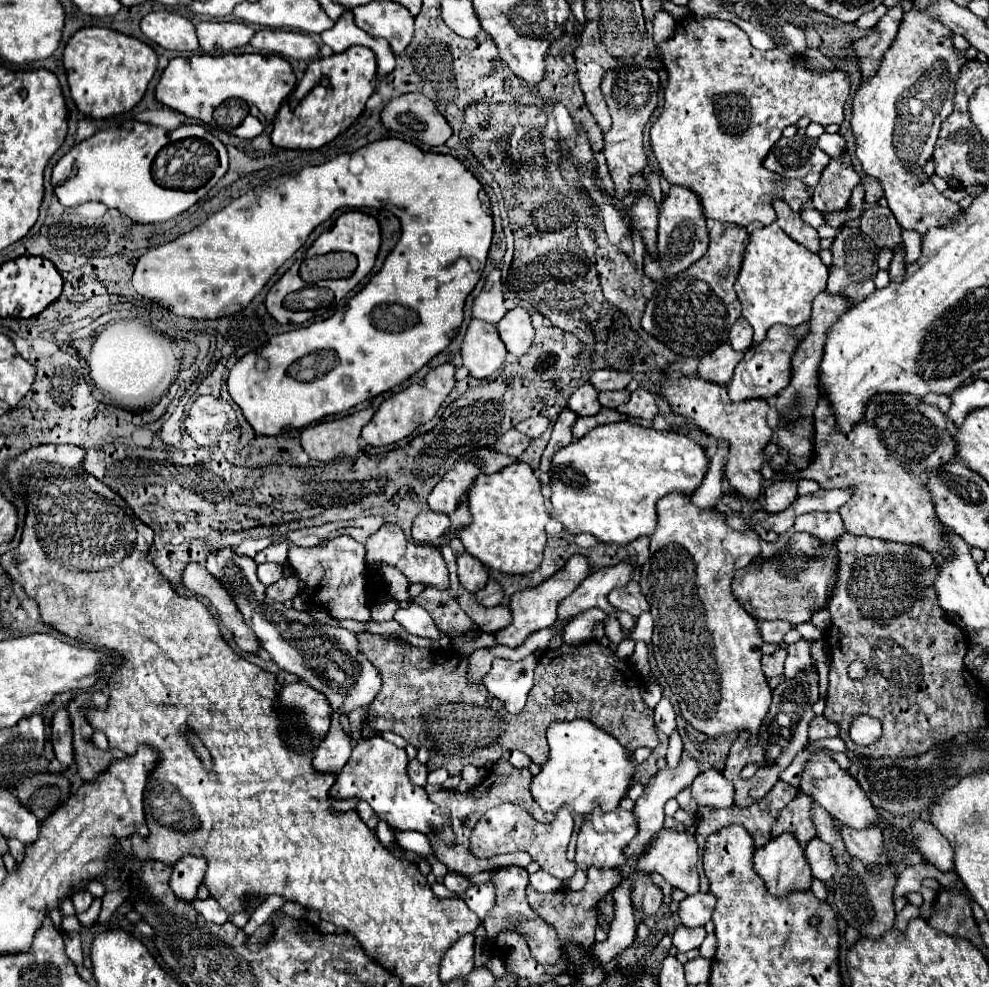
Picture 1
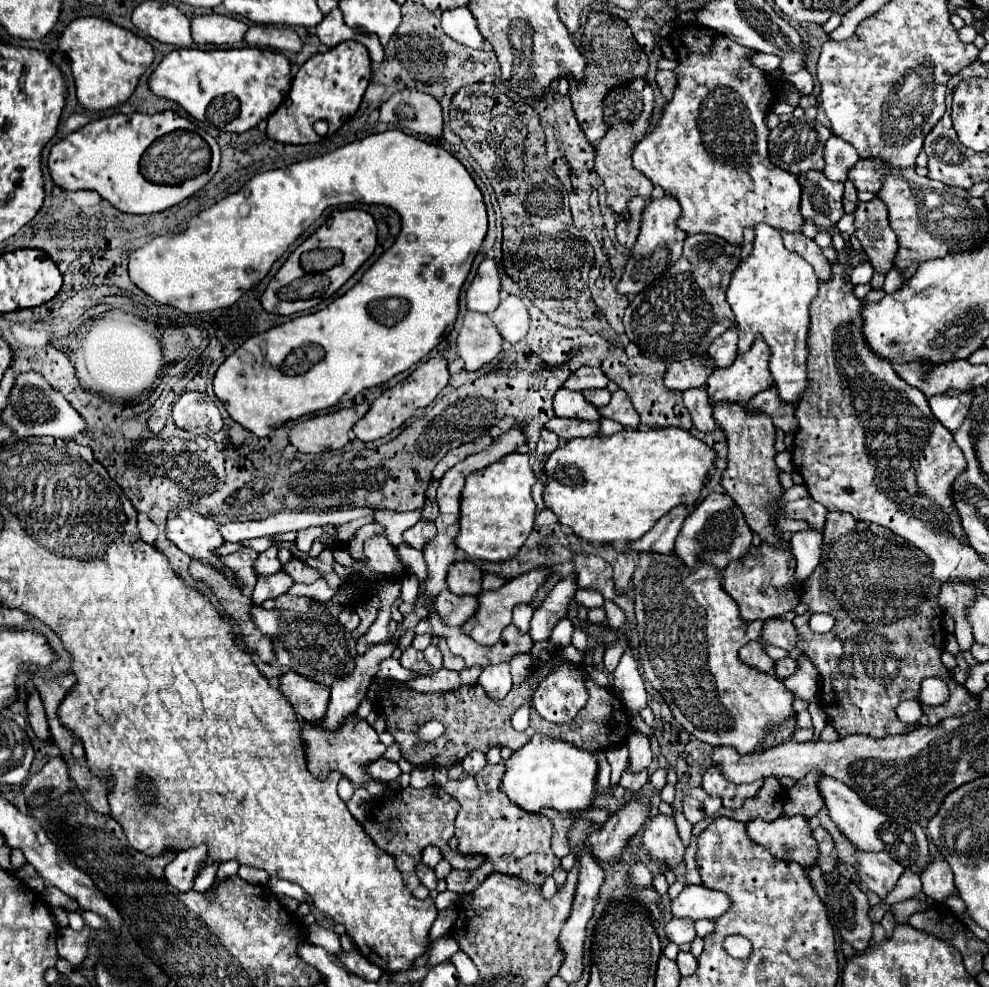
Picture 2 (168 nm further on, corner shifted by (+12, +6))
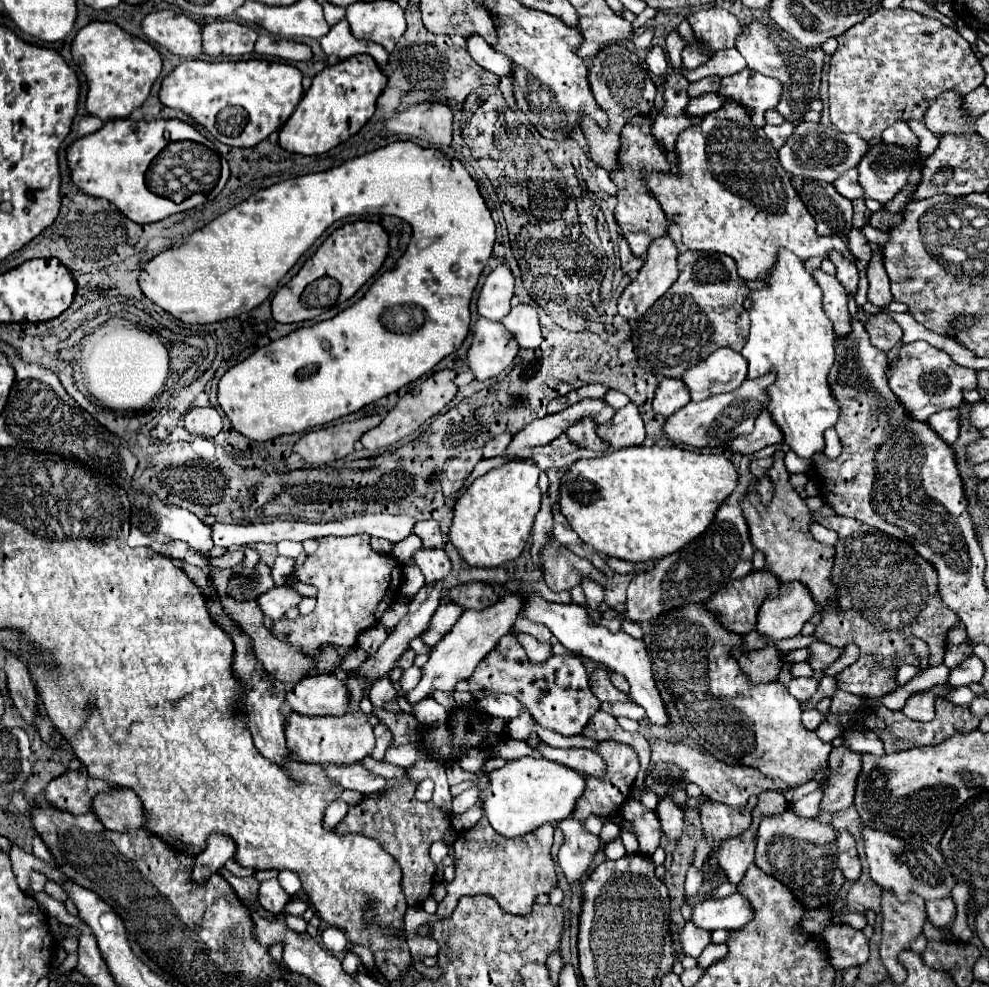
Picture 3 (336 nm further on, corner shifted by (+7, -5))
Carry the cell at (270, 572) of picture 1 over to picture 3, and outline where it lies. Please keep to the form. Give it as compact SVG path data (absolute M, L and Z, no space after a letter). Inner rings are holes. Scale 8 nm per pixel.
M278 557L276 563L274 563L274 567L272 567L274 585L276 587L284 585L286 579L288 579L288 575L292 573L292 569L294 569L294 559L290 559L290 557Z

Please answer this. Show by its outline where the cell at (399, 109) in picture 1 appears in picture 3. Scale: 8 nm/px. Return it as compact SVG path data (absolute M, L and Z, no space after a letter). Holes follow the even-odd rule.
M416 103L404 113L386 121L386 129L396 135L410 135L432 145L450 145L452 111L442 103Z

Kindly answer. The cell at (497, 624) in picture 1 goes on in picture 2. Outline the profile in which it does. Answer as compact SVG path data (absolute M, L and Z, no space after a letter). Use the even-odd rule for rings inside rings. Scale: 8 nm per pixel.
M441 590L435 600L435 608L441 614L441 618L445 620L445 624L461 626L477 614L479 600L477 596L457 596L449 590Z

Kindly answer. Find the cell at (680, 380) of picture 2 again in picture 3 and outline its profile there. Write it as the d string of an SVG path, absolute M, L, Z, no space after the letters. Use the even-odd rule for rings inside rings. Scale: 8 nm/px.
M664 379L654 393L652 409L664 417L670 417L674 411L678 411L678 407L684 407L688 401L690 393L682 379Z

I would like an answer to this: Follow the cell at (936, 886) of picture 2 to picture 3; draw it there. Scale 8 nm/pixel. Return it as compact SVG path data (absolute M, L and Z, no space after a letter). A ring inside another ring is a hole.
M940 899L940 901L928 901L926 903L928 919L936 929L948 929L952 921L956 919L956 905L952 899Z

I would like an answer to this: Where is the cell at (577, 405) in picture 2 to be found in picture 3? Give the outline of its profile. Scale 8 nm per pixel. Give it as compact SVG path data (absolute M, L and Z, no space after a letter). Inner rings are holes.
M582 419L582 423L570 427L566 431L568 439L578 445L578 447L586 447L586 449L592 449L592 451L608 451L608 445L606 441L598 441L598 435L596 435L596 425L590 423L590 419Z

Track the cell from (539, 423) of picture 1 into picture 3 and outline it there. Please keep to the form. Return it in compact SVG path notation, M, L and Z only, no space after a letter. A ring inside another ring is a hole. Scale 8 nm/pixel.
M498 435L498 437L490 439L482 449L482 459L492 459L492 457L504 453L504 449L508 447L510 441L512 441L512 435Z

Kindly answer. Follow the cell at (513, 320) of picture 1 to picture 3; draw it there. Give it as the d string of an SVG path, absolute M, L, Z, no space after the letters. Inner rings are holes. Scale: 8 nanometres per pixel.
M516 305L502 319L502 325L514 335L522 349L536 349L542 343L538 313L532 305Z

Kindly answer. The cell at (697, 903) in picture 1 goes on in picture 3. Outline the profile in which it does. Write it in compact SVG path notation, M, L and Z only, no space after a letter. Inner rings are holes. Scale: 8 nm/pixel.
M732 893L722 899L712 897L696 903L692 913L692 923L708 931L716 931L716 929L736 931L742 929L746 923L750 923L752 917L754 917L754 909L750 901L740 893Z

